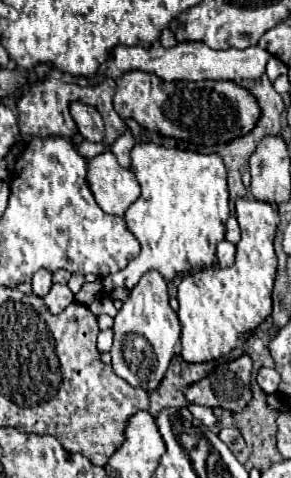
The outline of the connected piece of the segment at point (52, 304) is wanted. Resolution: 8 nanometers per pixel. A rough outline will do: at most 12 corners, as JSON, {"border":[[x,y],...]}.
{"border":[[55,283],[43,297],[51,313],[75,301],[67,285]]}

